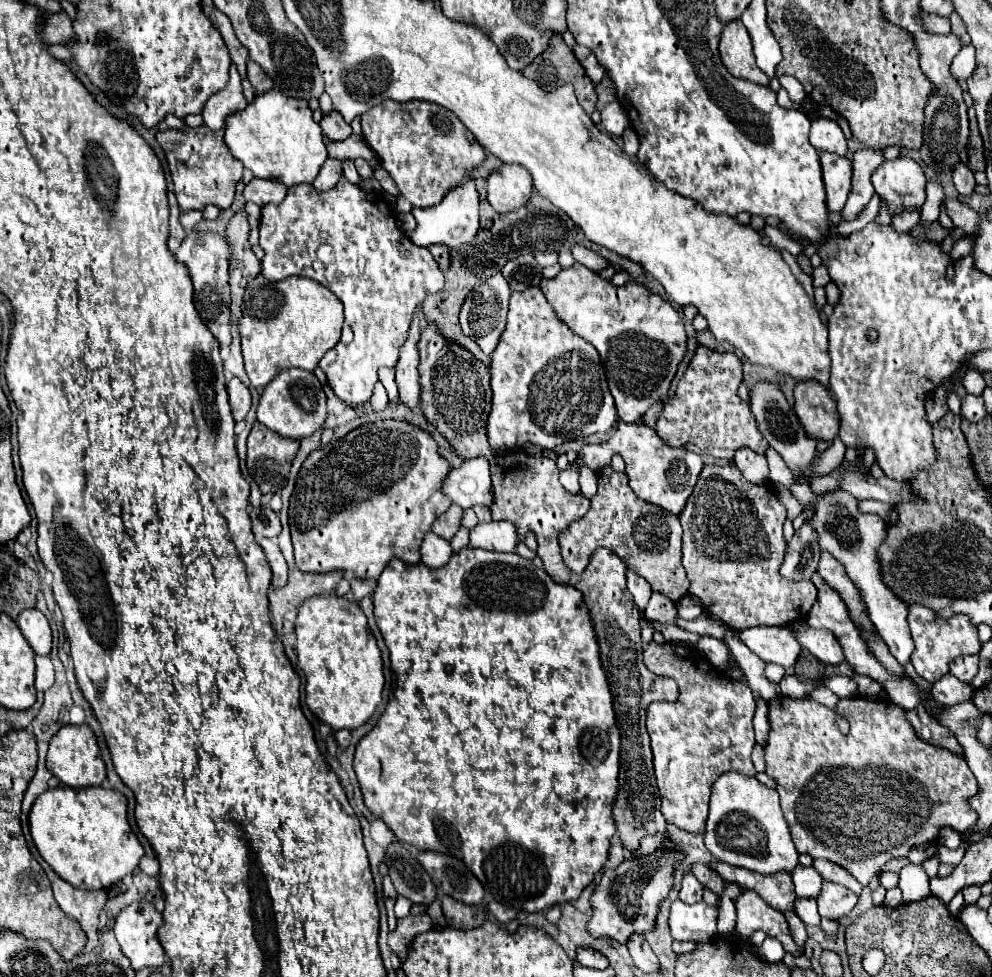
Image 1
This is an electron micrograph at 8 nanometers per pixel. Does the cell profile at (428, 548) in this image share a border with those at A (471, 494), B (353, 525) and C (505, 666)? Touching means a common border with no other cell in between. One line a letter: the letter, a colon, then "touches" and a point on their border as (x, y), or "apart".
A: apart
B: touches (421, 544)
C: touches (438, 567)

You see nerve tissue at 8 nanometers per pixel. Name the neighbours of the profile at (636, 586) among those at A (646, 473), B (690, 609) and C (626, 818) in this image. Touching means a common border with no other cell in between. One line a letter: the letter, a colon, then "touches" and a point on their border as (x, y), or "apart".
A: apart
B: apart
C: touches (626, 579)

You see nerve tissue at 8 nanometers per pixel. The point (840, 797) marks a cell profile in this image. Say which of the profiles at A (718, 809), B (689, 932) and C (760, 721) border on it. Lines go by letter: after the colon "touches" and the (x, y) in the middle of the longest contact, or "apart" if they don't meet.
A: touches (786, 822)
B: apart
C: touches (768, 722)

